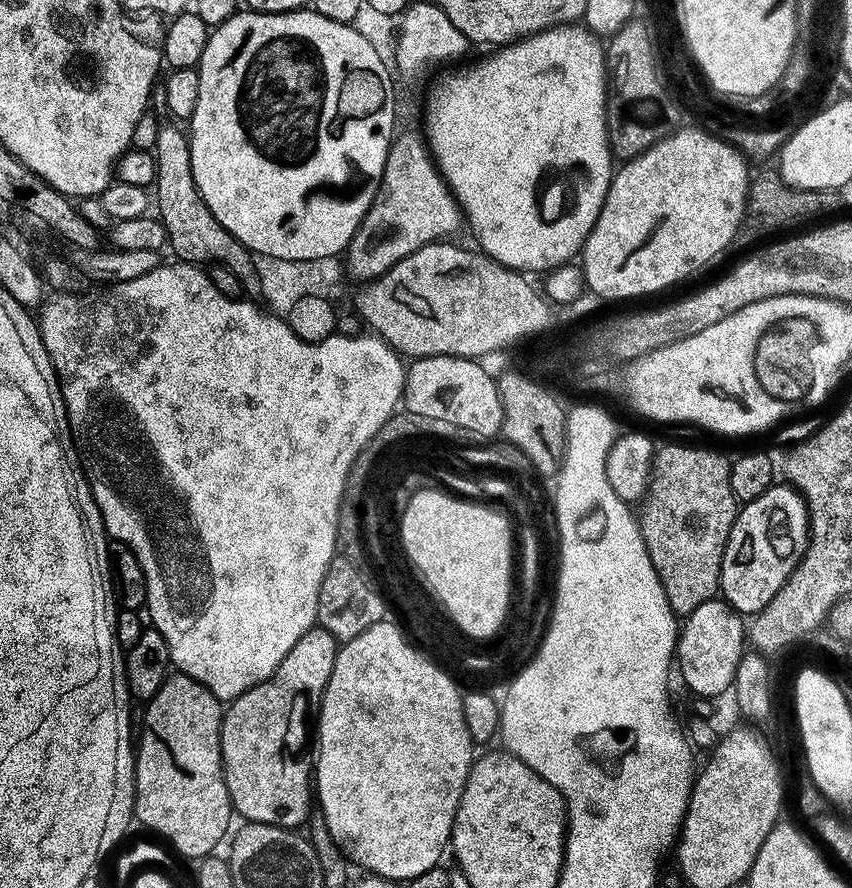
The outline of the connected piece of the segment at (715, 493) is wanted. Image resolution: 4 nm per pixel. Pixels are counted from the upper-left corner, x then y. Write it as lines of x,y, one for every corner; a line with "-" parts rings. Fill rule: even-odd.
668,444
665,448
657,447
652,457
652,473
648,479
648,491
638,508
638,523
640,533
646,546
646,554
650,554
650,562
662,582
662,590
666,594
666,602
670,602
677,617
687,618
691,612
698,610
702,602
713,599
720,592
720,567
722,566
723,551
726,550
727,539
730,538
731,527
734,526
738,511
738,501
734,490
730,486
730,470
732,469
729,457
720,452
711,452
708,448
691,448
688,444

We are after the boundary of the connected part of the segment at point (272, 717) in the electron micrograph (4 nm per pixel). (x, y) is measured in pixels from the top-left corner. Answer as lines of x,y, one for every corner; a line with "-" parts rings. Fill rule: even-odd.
314,626
306,630
306,634
290,646
290,654
278,662
270,678
258,682
258,686
246,690
224,708
224,721
220,727
222,762
230,802
237,817
245,816
243,819
253,824
296,830
314,812
314,740
310,729
317,719
326,682
330,682
330,674
334,670
337,647
338,641
324,628

